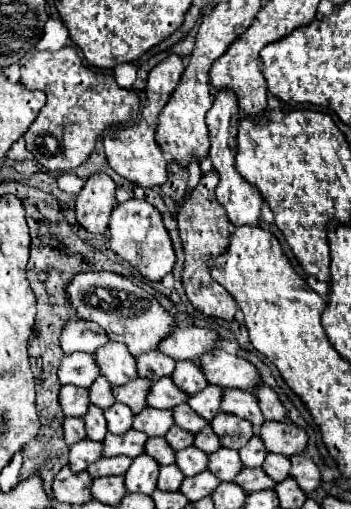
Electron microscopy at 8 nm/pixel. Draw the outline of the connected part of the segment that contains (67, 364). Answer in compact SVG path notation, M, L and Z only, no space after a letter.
M74 352L62 360L62 368L58 370L58 378L62 384L74 384L82 388L90 388L94 378L100 376L98 364L94 362L94 354Z

